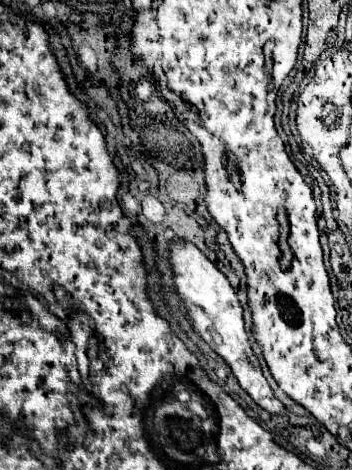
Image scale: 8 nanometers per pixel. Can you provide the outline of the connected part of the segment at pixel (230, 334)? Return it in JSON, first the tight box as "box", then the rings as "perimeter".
{"box":[171,241,285,415],"perimeter":[[[183,241],[171,243],[171,265],[175,271],[175,287],[187,307],[195,331],[213,347],[217,355],[225,359],[225,363],[231,367],[233,375],[237,377],[239,385],[251,395],[251,399],[261,409],[265,409],[269,415],[281,415],[285,407],[269,389],[259,359],[251,349],[249,335],[245,331],[245,321],[243,321],[243,307],[229,279],[195,245]]]}

